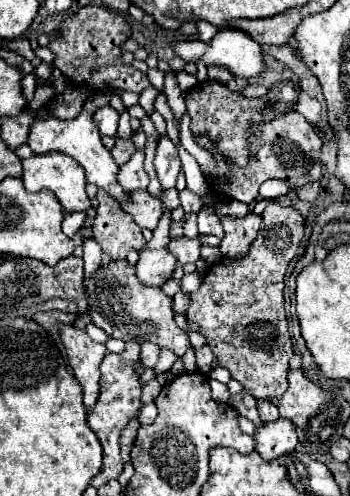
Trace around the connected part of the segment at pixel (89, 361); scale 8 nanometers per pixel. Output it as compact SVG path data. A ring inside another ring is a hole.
M60 325L60 337L68 353L68 365L84 389L84 407L90 411L98 399L98 365L106 355L106 347L92 341L86 331L72 325Z

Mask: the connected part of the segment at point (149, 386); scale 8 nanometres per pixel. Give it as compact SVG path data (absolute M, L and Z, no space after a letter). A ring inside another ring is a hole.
M154 378L153 380L145 383L142 385L142 404L148 404L155 402L158 395L160 394L160 391L162 390L162 387L160 383L158 382L157 378Z

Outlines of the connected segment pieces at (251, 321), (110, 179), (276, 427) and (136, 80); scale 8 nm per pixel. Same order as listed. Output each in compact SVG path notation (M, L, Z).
M268 205L262 213L272 219L272 227L262 227L252 241L246 257L220 259L214 263L198 291L190 293L188 321L198 323L208 347L222 367L226 367L244 391L254 399L278 399L288 389L286 371L294 353L284 313L284 275L298 251L304 235L304 219L294 207Z
M104 91L98 93L98 97L94 101L88 101L82 109L82 113L72 119L72 121L62 121L56 119L54 115L46 115L46 117L38 117L38 121L32 125L30 129L30 137L28 137L28 145L34 153L50 153L50 151L60 151L64 155L70 155L80 167L84 167L86 171L86 181L96 185L98 189L104 189L108 195L112 195L120 205L128 205L132 201L132 195L126 193L126 189L120 187L118 183L118 165L114 165L114 159L110 155L110 151L102 145L100 139L100 131L96 129L96 125L92 125L92 113L96 107L110 103L112 99L112 91Z
M278 419L272 423L264 423L258 427L256 435L256 451L262 455L262 459L270 461L280 455L292 453L298 437L296 437L296 425L290 419Z
M88 5L64 23L60 23L58 29L62 31L62 35L50 43L50 49L56 53L54 67L58 67L70 81L84 81L98 91L106 87L120 87L134 93L142 93L150 85L146 73L134 67L126 67L120 59L120 43L128 39L130 25L118 11Z

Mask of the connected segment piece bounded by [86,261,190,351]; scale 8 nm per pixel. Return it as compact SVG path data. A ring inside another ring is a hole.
M110 261L106 269L98 269L90 281L88 289L88 307L92 323L104 329L114 339L124 341L152 341L170 351L188 351L188 335L176 327L172 299L166 297L158 287L146 287L138 281L134 269L126 261Z

